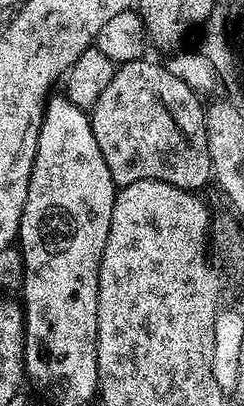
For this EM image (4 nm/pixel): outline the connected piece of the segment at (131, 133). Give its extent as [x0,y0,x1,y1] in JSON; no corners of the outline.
[89,57,212,192]

